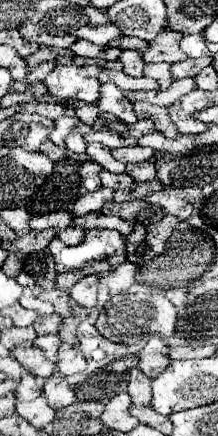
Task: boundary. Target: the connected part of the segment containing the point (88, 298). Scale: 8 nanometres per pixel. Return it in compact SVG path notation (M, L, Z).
M99 275L83 277L75 287L71 287L69 295L75 303L83 307L95 307L97 305L97 285L99 285Z

